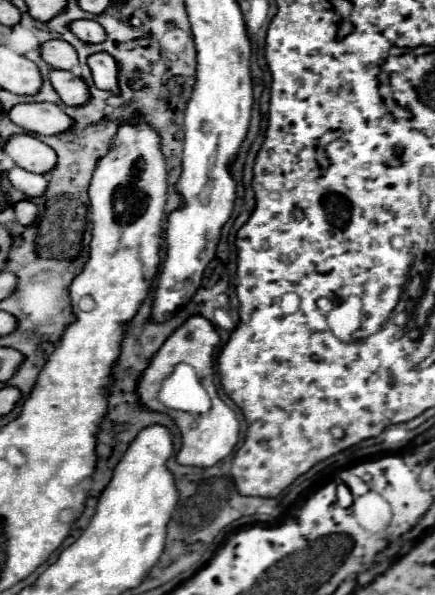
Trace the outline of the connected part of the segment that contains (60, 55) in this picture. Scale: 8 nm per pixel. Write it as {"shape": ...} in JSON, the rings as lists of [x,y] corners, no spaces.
{"shape":[[[53,39],[53,41],[43,43],[41,45],[41,57],[53,69],[71,71],[75,65],[79,65],[79,57],[77,57],[75,47],[63,39]]]}

